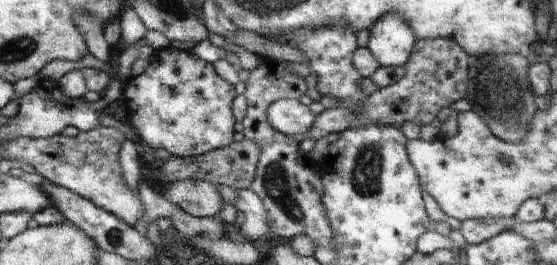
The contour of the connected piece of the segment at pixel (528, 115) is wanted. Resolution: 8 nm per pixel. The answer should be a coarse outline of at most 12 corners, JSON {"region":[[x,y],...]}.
{"region":[[526,51],[468,57],[465,99],[524,143],[539,110]]}

